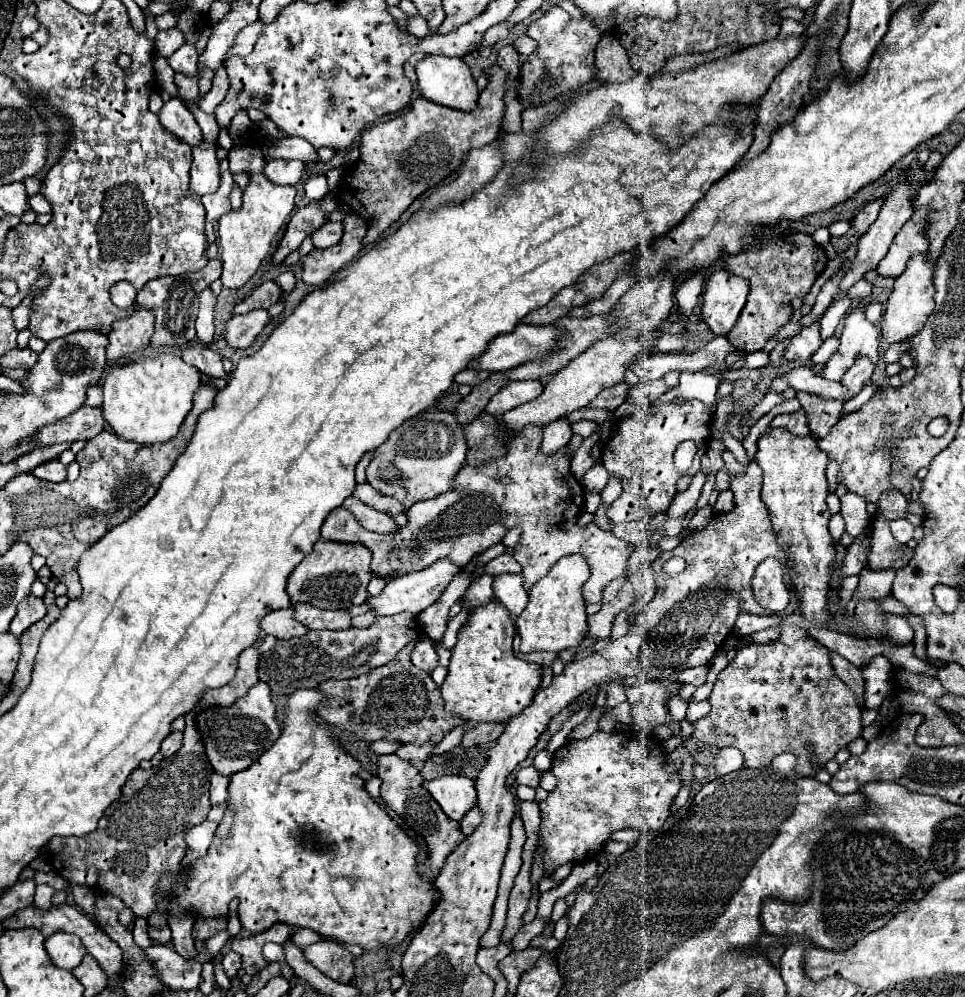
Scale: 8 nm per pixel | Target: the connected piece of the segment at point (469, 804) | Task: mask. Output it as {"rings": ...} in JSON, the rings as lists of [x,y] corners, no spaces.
{"rings":[[[439,776],[427,782],[425,788],[439,802],[443,812],[457,822],[477,804],[475,782],[467,776]]]}

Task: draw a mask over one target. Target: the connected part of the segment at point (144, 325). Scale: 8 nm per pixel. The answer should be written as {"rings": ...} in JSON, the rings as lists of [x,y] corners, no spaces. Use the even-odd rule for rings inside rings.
{"rings":[[[145,308],[135,310],[133,316],[119,320],[109,334],[107,364],[117,366],[121,358],[127,358],[135,352],[143,352],[149,346],[153,334],[153,314]]]}

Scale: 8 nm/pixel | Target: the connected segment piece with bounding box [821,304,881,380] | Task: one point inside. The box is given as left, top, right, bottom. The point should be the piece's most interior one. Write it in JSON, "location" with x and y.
{"location":[860,338]}

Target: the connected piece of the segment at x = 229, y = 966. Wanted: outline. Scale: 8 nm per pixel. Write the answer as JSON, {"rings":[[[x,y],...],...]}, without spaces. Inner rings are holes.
{"rings":[[[231,950],[231,952],[227,952],[227,954],[223,956],[221,964],[223,964],[223,968],[225,968],[225,974],[227,974],[229,978],[233,978],[233,976],[237,976],[237,972],[241,970],[241,956]]]}

